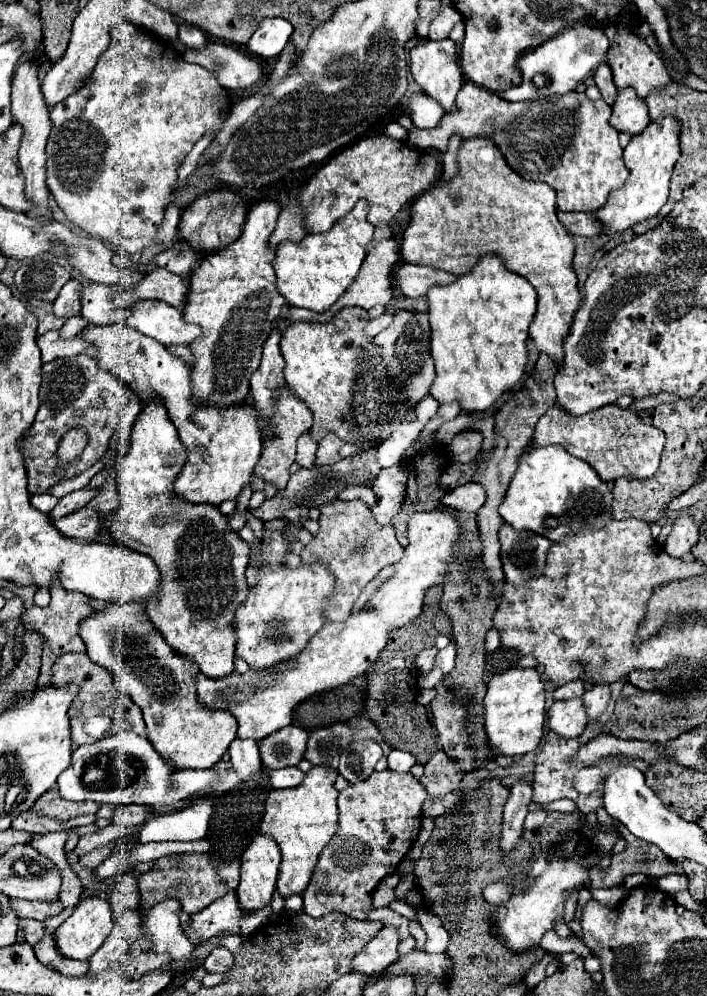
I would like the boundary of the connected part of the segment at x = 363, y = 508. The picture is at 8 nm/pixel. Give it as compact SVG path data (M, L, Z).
M337 501L333 505L325 505L319 509L319 533L311 539L311 543L301 551L303 561L325 561L335 575L335 597L325 609L325 617L331 621L345 621L349 617L353 603L361 595L363 587L375 579L375 575L385 567L401 559L403 547L395 537L393 525L379 525L369 511L369 507L359 501Z

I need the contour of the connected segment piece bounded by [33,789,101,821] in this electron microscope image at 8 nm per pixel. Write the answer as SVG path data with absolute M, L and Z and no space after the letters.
M51 789L49 793L45 793L45 797L41 797L35 805L33 811L51 819L59 819L59 821L69 821L71 817L81 817L81 815L93 815L97 813L101 805L99 803L73 803L73 801L65 801L59 797L57 789Z

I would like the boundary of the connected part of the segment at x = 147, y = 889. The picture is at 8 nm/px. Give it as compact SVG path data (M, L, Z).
M183 853L171 855L171 857L161 857L155 861L151 871L145 871L139 875L139 893L141 893L143 909L147 909L149 905L153 905L165 897L175 897L181 901L185 913L195 915L225 895L227 891L223 880L213 873L213 867L209 865L207 857L203 857L199 853L185 853L185 859L183 859Z

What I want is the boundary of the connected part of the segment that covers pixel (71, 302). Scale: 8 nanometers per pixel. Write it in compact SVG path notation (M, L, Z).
M67 281L59 293L59 297L53 301L53 313L57 317L75 317L81 309L79 303L79 281Z

